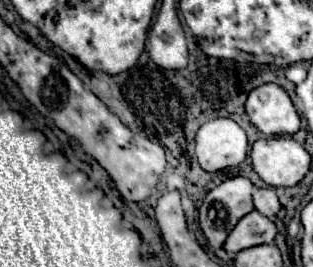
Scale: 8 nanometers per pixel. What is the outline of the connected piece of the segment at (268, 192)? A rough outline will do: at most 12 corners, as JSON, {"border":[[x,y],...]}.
{"border":[[255,188],[255,210],[275,218],[281,210],[273,188]]}

